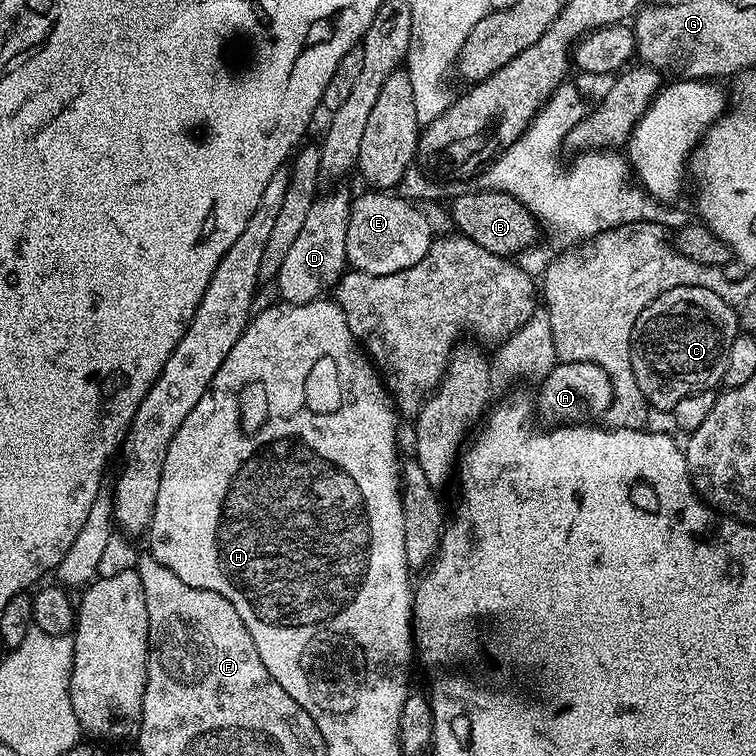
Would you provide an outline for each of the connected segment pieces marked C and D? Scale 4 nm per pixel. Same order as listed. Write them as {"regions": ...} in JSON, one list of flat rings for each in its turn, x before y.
{"regions":[[[678,286,674,290,666,290,634,322,632,345,630,346,630,362,634,366,634,378,638,378,638,386,653,409,671,410,690,394,711,392,722,381,726,374,727,358,730,357,730,346,738,335,738,312,714,290,706,290,702,286]],[[332,192,329,196,317,195,314,206,310,206,310,215,292,243,282,262,282,270,275,278,274,287,280,291,279,299,286,304,305,304,319,300,331,293,340,283,346,271,346,234,350,222,350,210,353,197,344,192]]]}

